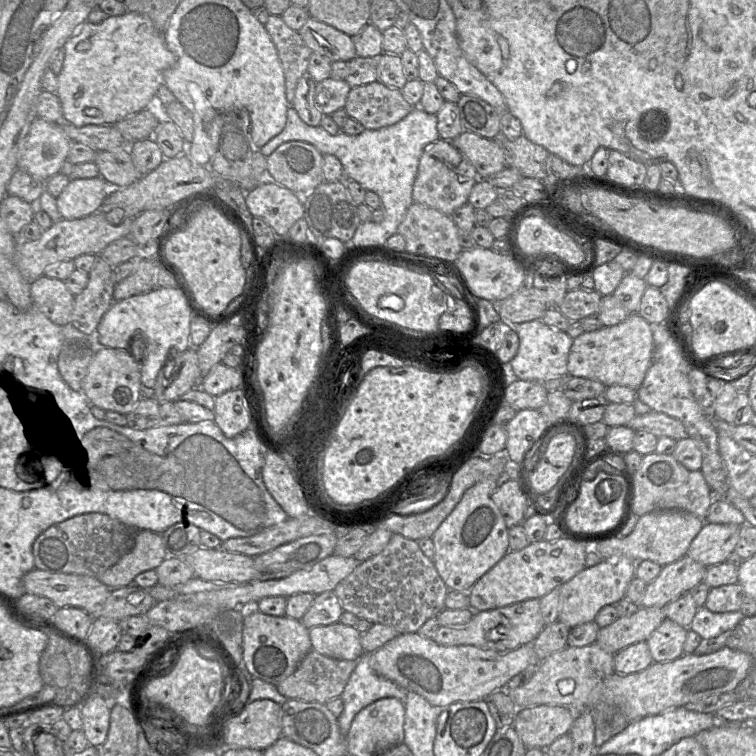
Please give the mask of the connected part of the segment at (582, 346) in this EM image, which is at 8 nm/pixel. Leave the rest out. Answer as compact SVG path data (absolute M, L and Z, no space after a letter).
M630 314L623 322L615 326L584 332L574 338L568 355L567 371L572 376L592 379L606 387L613 385L626 386L637 392L651 365L652 352L653 337L650 324L638 314Z

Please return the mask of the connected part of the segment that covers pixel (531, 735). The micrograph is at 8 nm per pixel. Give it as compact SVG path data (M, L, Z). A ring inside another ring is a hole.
M536 705L518 709L513 721L513 728L526 749L546 750L556 739L569 734L576 717L573 709L564 706Z

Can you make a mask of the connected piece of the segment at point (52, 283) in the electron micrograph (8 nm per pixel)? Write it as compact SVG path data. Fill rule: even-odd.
M42 275L31 283L31 297L33 305L53 323L60 326L71 323L75 295L65 281Z

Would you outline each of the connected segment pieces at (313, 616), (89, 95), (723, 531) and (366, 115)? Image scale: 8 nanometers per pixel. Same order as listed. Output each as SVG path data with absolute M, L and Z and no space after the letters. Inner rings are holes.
M326 591L315 595L312 605L300 621L307 629L326 626L339 622L343 612L340 600L334 591Z
M126 12L120 16L110 16L99 24L93 24L88 21L84 22L80 28L73 34L65 43L63 47L64 51L64 62L60 73L57 75L57 89L56 94L60 100L62 111L63 111L63 121L70 123L77 127L82 127L90 124L94 125L115 125L117 122L137 114L138 112L145 110L148 106L153 106L154 97L163 84L163 73L166 69L172 67L175 63L174 55L167 48L164 41L164 32L161 32L156 28L153 22L138 13ZM81 41L89 41L90 48L87 51L80 52L76 50L76 46Z
M705 522L691 542L687 555L710 567L725 562L739 540L741 526Z
M378 81L351 88L344 106L349 117L372 130L399 122L413 108L401 90Z

